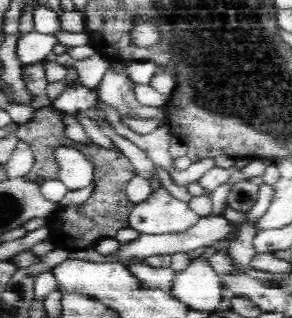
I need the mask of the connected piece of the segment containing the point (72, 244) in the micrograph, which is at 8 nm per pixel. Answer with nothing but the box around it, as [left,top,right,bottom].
[47,143,136,253]

